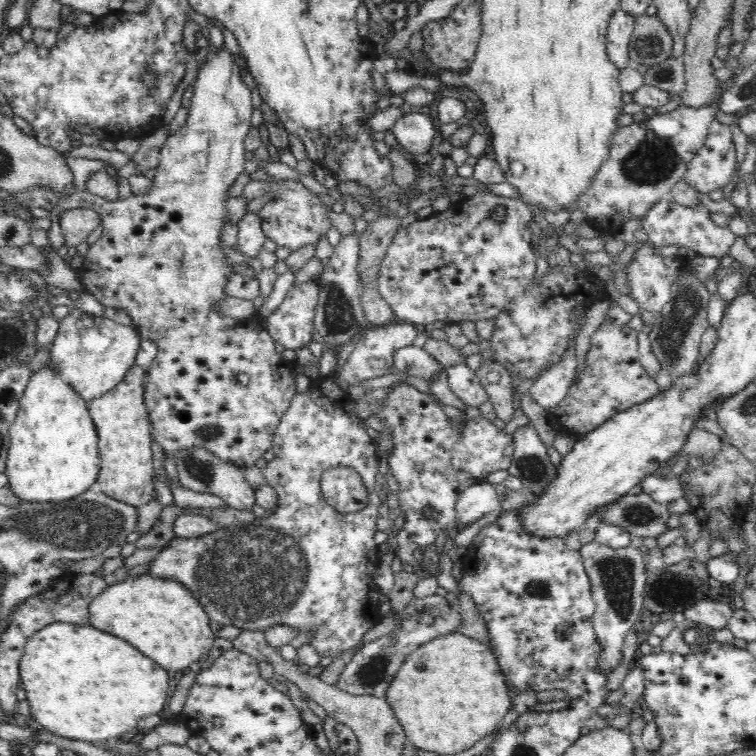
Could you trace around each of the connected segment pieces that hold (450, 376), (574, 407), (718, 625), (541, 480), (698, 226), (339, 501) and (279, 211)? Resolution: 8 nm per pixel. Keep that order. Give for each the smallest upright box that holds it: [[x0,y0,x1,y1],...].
[[444,363,489,408],[546,323,658,434],[683,600,734,630],[507,424,556,495],[640,198,736,259],[320,466,368,512],[258,180,332,251]]

